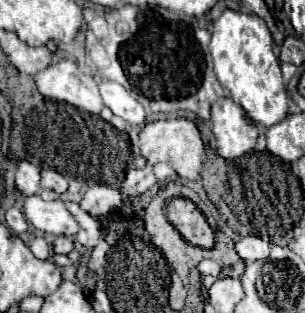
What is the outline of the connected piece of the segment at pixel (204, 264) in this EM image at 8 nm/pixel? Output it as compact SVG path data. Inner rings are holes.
M202 259L202 261L198 263L198 271L200 271L202 275L218 277L218 275L220 275L220 271L222 271L222 267L220 267L216 261L212 261L212 259Z

